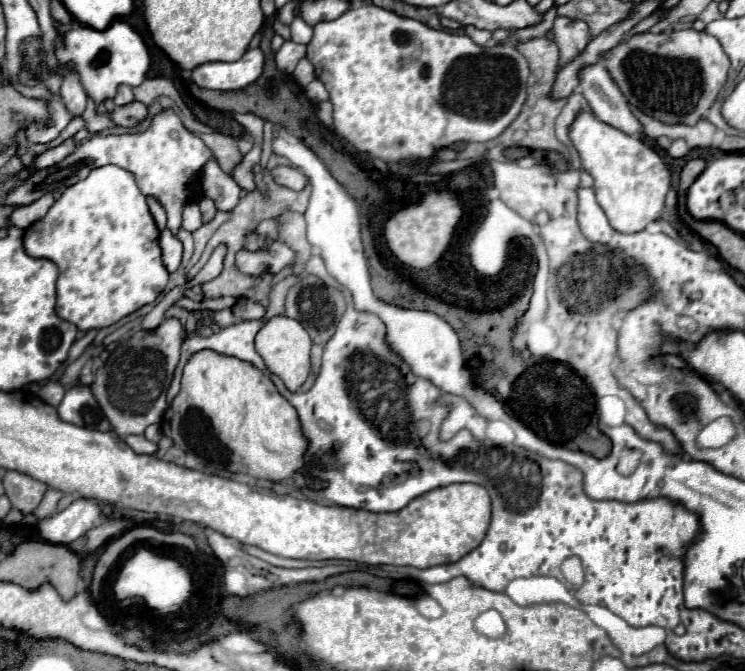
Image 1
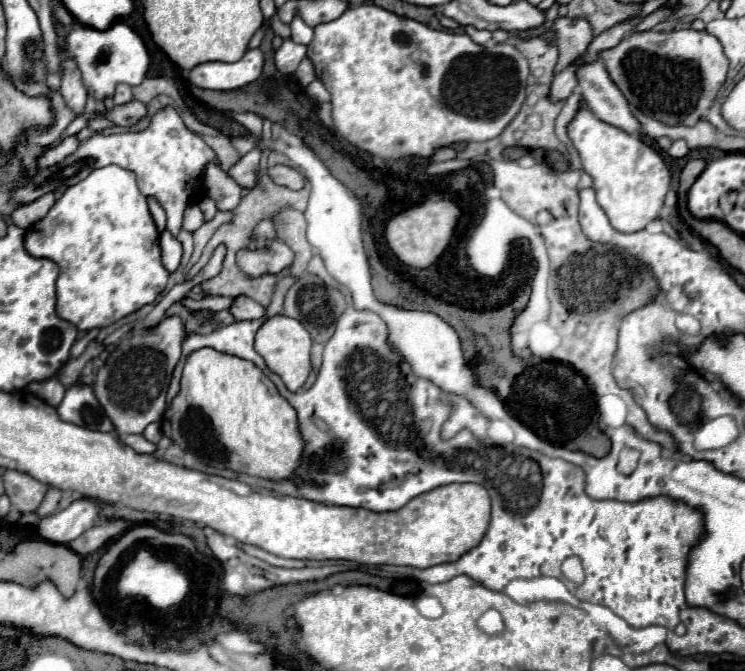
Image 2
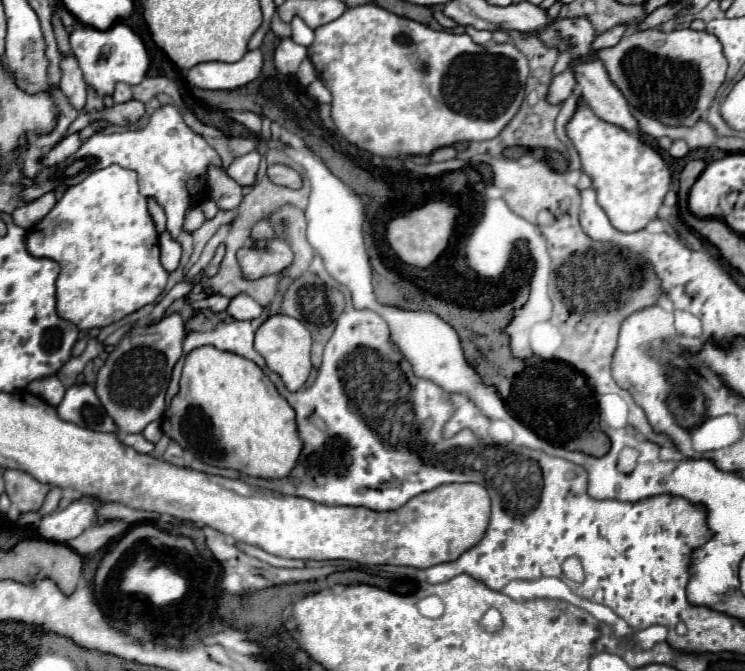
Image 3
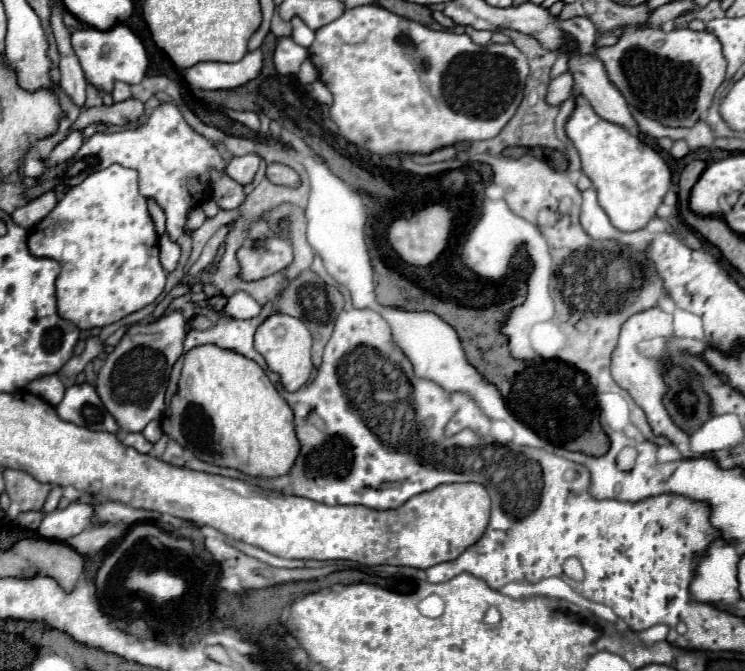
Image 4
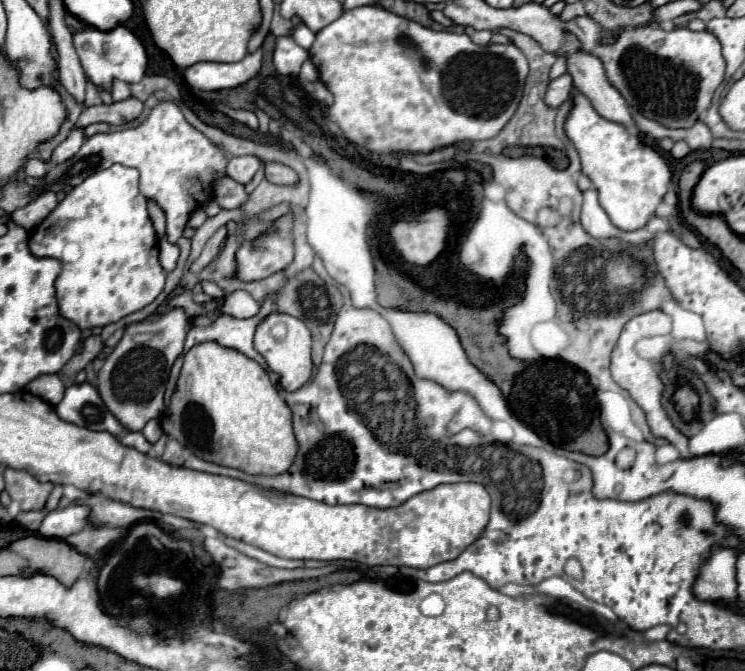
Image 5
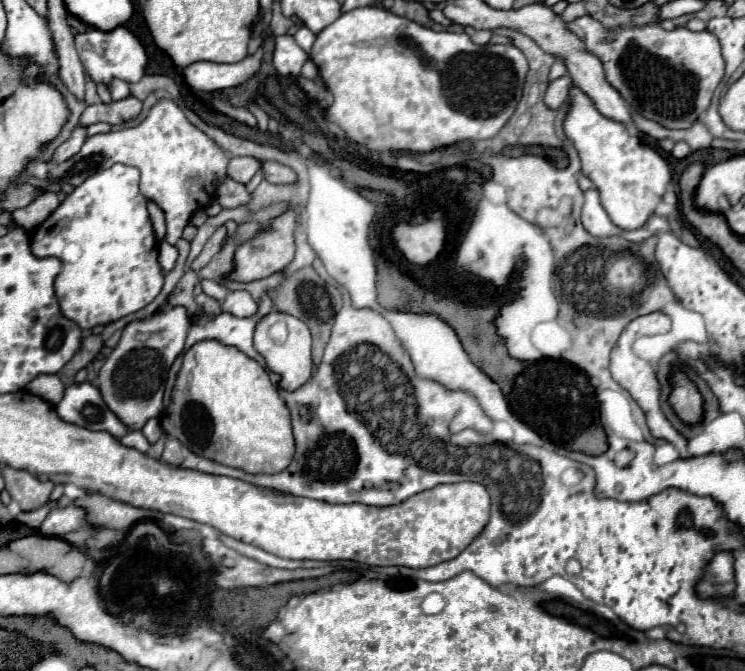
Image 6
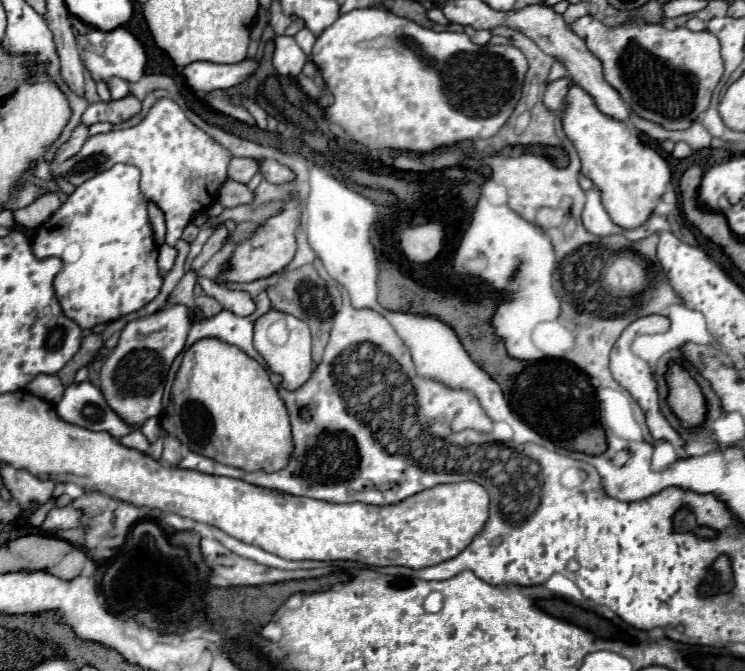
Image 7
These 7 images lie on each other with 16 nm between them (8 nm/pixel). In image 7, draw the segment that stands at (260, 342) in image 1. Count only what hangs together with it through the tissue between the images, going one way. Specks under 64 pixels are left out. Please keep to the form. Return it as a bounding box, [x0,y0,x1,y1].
[254,310,312,390]

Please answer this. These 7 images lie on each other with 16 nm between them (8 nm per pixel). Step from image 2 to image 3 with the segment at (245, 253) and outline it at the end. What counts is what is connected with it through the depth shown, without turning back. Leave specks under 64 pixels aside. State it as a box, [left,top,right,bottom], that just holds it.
[238,238,294,280]

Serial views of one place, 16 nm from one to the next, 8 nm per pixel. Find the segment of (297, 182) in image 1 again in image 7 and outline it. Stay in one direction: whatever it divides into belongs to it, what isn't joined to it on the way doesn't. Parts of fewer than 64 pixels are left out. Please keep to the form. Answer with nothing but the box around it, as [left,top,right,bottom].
[258,160,294,184]

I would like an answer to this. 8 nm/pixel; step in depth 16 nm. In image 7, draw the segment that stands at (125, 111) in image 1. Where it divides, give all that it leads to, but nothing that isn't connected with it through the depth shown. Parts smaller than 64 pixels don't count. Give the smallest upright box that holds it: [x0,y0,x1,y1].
[82,94,140,124]

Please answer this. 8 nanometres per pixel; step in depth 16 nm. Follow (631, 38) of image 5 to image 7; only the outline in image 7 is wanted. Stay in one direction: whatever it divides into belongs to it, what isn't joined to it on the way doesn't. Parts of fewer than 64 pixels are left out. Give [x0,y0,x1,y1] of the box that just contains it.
[570,16,724,130]

